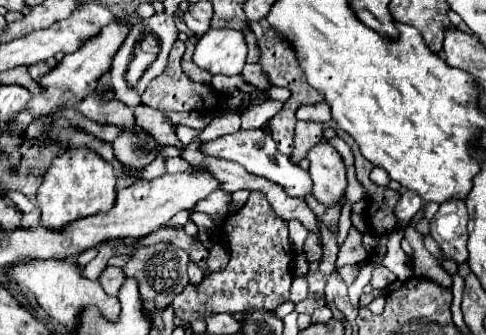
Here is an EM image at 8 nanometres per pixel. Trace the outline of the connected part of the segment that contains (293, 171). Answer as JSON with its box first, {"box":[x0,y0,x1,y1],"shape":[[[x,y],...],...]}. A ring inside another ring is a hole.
{"box":[200,129,312,197],"shape":[[[240,129],[232,135],[222,135],[222,137],[212,139],[212,141],[202,141],[200,151],[204,155],[210,155],[210,157],[230,159],[234,163],[240,163],[242,167],[246,167],[246,171],[250,171],[254,175],[262,175],[266,179],[272,179],[274,183],[280,183],[284,189],[288,189],[288,195],[292,195],[292,197],[304,197],[306,193],[312,191],[310,175],[304,169],[300,169],[298,165],[294,165],[286,155],[282,155],[276,149],[274,139],[268,133],[264,133],[262,129],[254,129],[254,131]]]}

